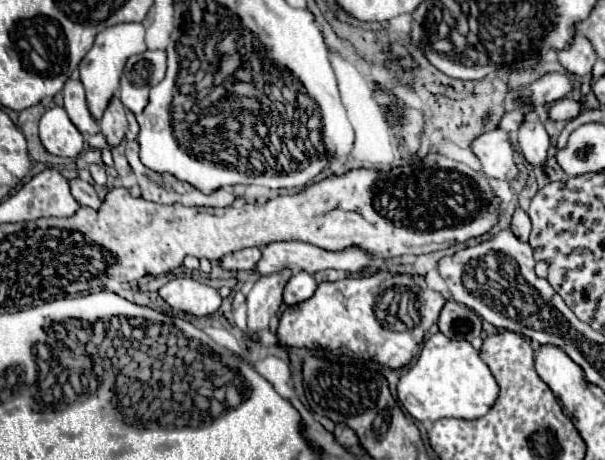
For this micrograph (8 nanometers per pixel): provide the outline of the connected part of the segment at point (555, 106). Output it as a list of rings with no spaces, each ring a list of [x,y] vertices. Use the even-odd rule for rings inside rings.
[[[563,98],[557,100],[549,106],[547,110],[547,118],[559,122],[559,120],[573,120],[575,116],[579,116],[585,110],[585,102],[583,100],[573,100],[573,98]]]

